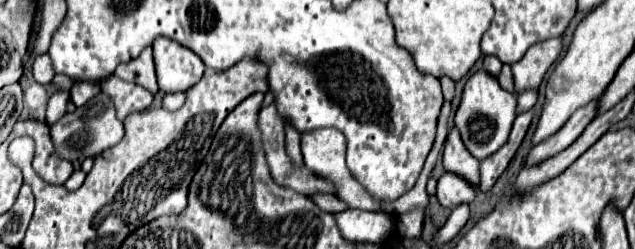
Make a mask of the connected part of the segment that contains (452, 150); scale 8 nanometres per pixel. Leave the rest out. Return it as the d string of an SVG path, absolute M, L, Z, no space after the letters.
M452 127L446 137L444 169L468 179L474 187L480 183L480 161L468 155L468 151L464 149L464 143L460 141L460 133L456 133L456 127Z

